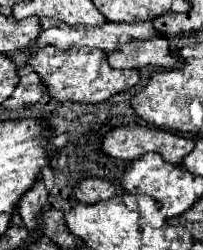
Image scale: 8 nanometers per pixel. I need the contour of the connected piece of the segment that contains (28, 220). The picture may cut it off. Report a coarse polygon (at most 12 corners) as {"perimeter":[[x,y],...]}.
{"perimeter":[[38,181],[18,203],[24,225],[34,231],[48,191]]}

